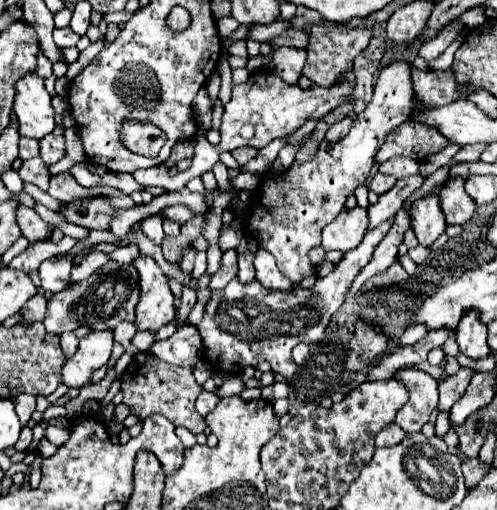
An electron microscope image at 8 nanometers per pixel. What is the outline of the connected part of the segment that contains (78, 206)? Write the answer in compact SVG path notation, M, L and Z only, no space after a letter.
M95 196L95 198L71 200L61 206L59 214L65 216L69 222L85 226L89 230L109 230L111 220L117 214L117 208L113 208L109 200Z

